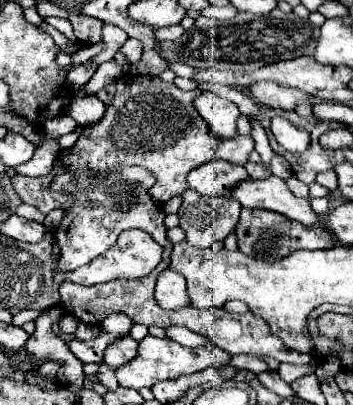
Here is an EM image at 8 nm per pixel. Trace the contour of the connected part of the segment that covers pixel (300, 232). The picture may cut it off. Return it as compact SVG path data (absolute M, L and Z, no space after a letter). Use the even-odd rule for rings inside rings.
M241 209L239 223L235 225L235 235L237 235L237 245L241 253L259 261L267 261L267 263L279 261L299 249L313 251L313 249L329 249L335 245L335 239L327 231L327 227L299 225L299 221L291 221L275 211L263 211L263 209Z

